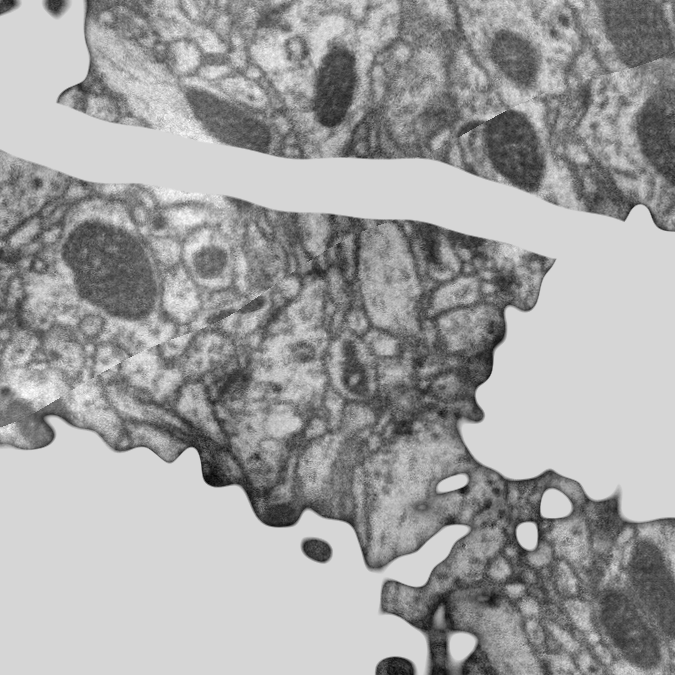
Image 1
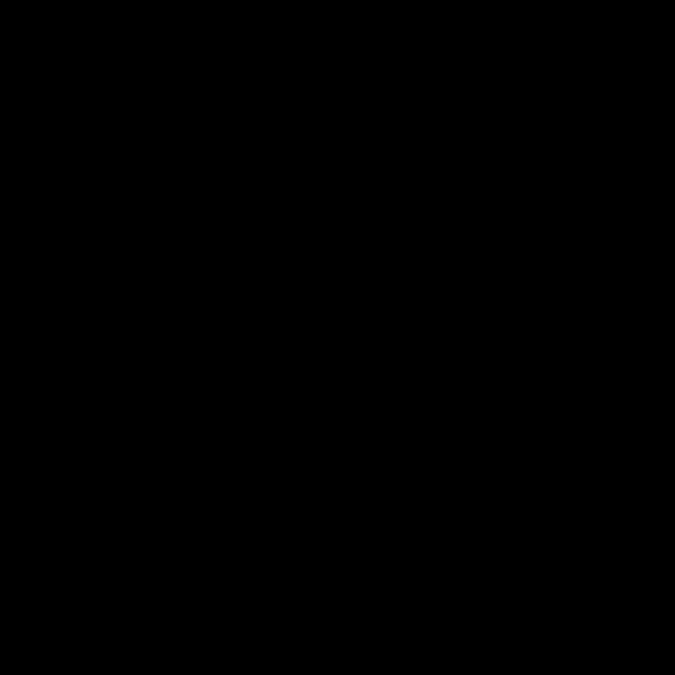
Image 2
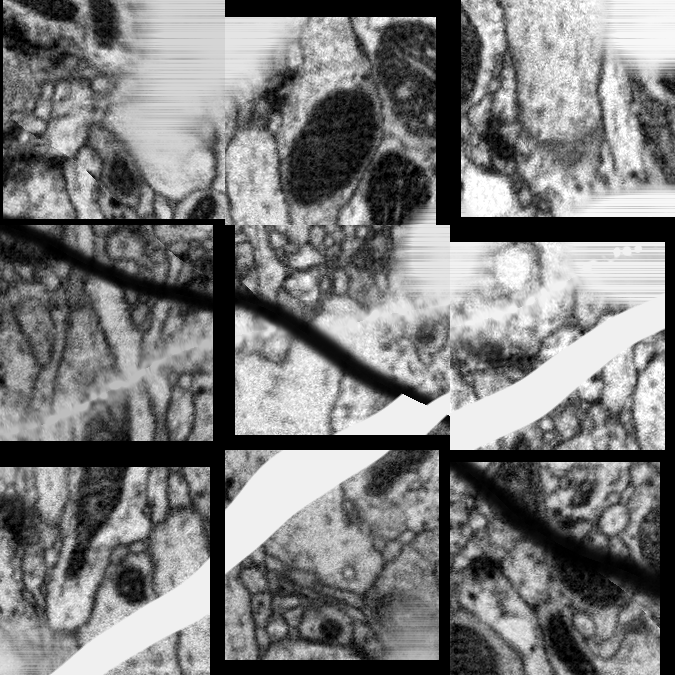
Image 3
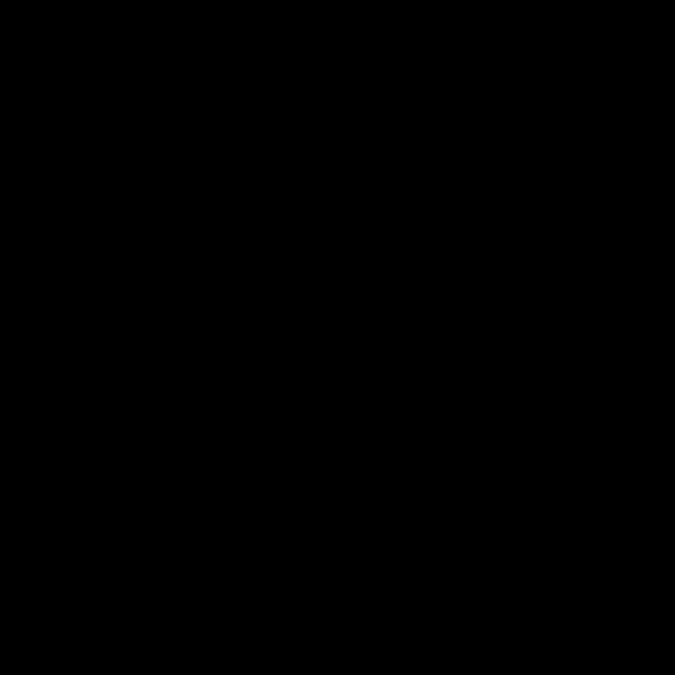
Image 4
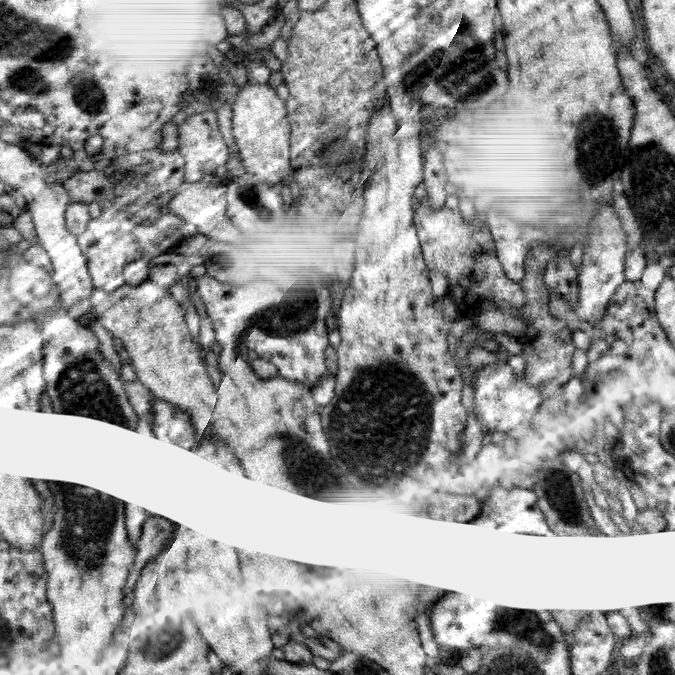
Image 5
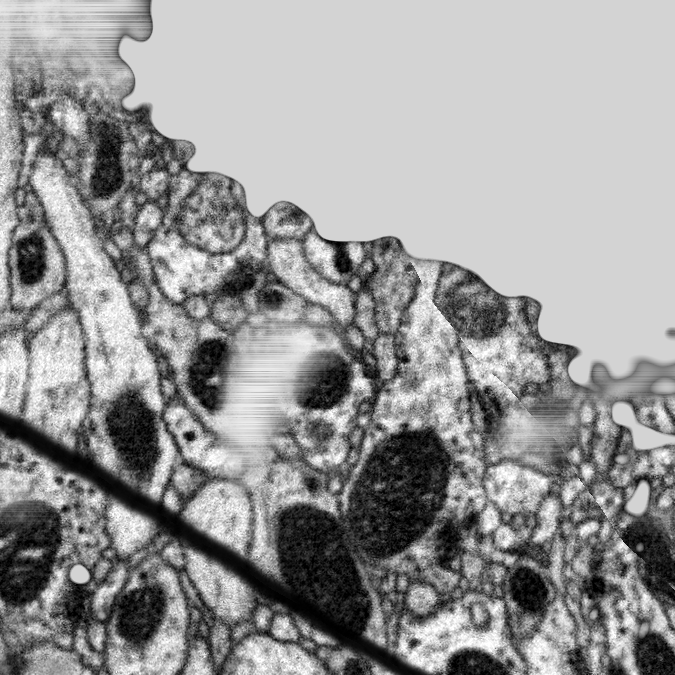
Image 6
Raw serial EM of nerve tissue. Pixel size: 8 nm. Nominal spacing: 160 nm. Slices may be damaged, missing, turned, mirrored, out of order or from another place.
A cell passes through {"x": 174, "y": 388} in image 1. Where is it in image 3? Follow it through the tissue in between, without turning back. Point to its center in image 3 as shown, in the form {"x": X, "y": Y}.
{"x": 74, "y": 107}

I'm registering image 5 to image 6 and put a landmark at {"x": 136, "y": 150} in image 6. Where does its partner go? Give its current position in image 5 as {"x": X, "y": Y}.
{"x": 48, "y": 159}

